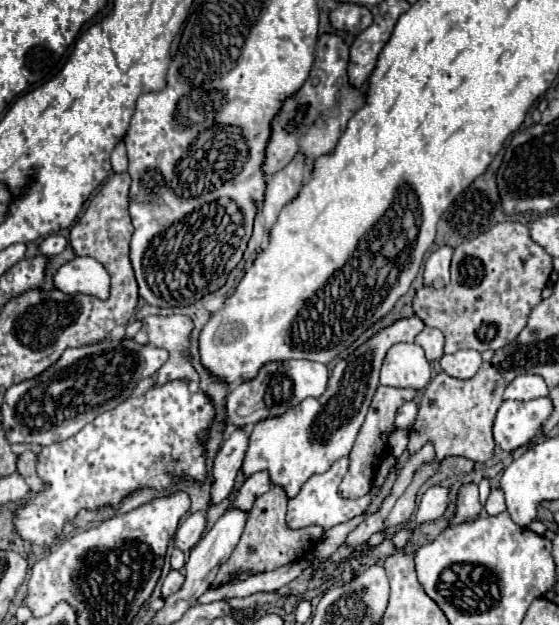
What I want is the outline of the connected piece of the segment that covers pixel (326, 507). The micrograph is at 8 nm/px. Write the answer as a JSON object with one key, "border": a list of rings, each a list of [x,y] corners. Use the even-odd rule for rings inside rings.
{"border":[[[342,457],[342,459],[338,459],[326,473],[314,475],[314,477],[310,477],[310,481],[306,481],[306,485],[302,487],[302,491],[298,493],[298,497],[294,497],[294,499],[288,501],[286,523],[288,523],[290,529],[304,529],[304,527],[310,527],[310,525],[318,525],[318,527],[322,527],[322,529],[326,531],[326,529],[332,529],[332,527],[336,527],[336,525],[340,525],[340,523],[350,521],[350,519],[356,517],[356,515],[366,513],[366,509],[368,509],[370,501],[374,499],[378,487],[374,485],[372,491],[366,495],[366,499],[356,499],[356,501],[352,501],[352,499],[342,499],[342,497],[338,495],[338,485],[340,485],[342,477],[346,475],[348,465],[350,465],[350,459],[348,459],[348,457]]]}

